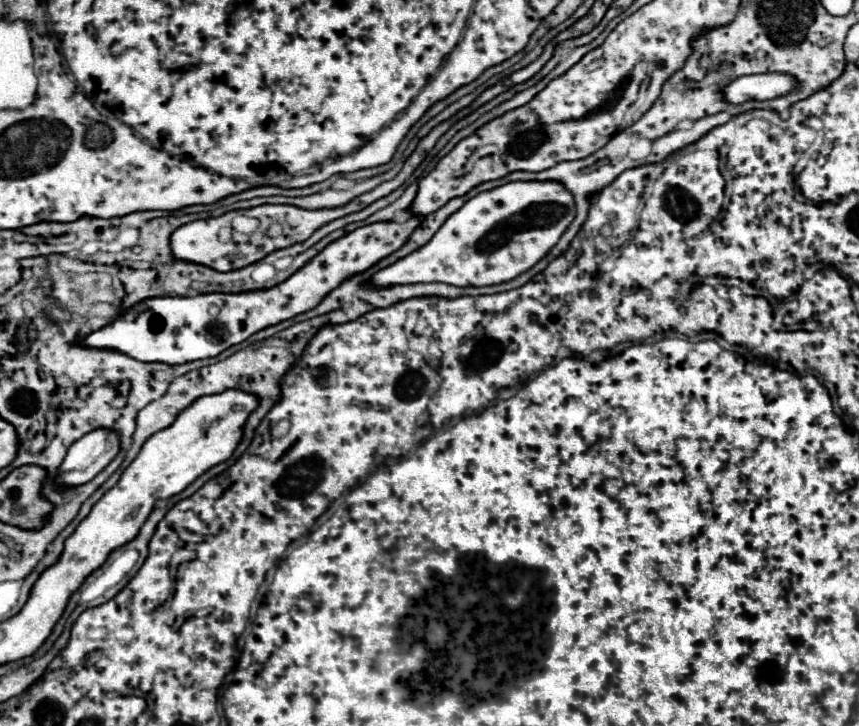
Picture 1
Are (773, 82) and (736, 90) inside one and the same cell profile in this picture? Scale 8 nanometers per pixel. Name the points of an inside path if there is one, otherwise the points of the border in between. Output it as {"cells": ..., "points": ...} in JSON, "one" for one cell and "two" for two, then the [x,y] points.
{"cells":"one","points":[[755,87]]}

